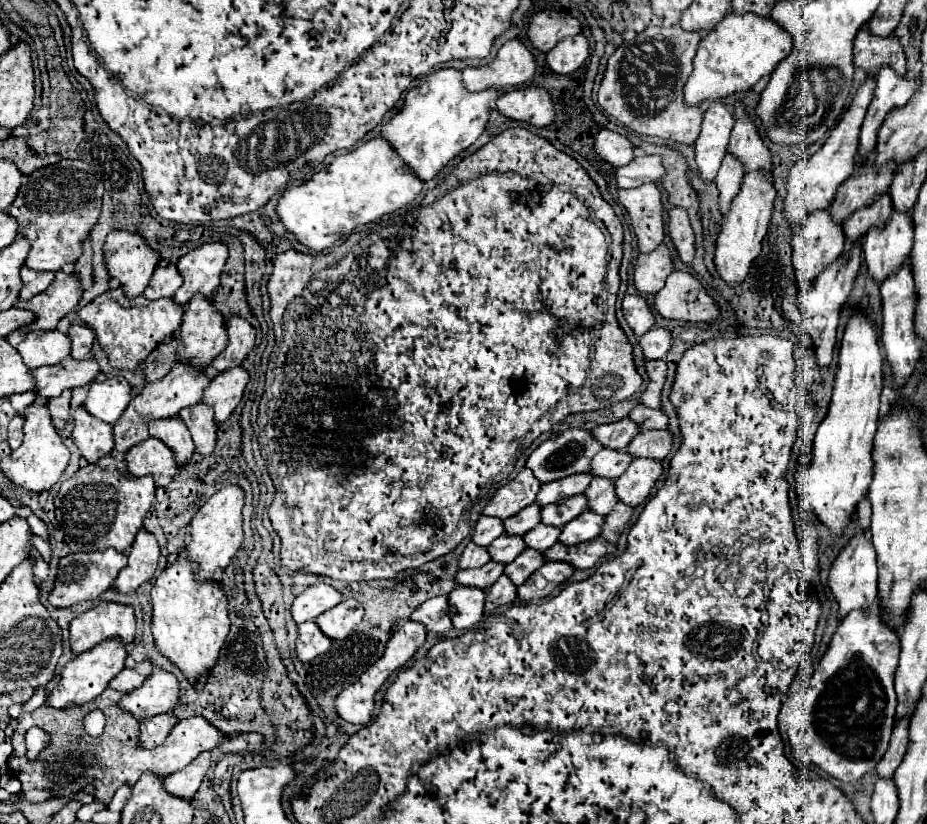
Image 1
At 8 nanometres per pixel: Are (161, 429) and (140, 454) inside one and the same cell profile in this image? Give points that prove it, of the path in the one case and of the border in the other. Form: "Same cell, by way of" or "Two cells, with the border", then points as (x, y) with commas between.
Two cells, with the border (149, 437), (160, 440), (171, 450), (171, 455), (173, 455), (175, 460), (175, 467), (178, 467), (181, 471)

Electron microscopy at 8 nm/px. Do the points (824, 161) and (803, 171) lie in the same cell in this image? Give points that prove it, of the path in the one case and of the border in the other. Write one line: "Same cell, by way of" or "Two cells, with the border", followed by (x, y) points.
Same cell, by way of (816, 172)

